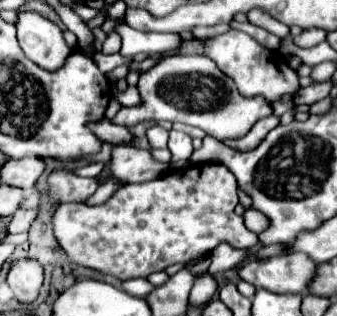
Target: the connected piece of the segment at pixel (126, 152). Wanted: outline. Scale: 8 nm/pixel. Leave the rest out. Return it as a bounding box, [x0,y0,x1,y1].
[111,145,167,183]

